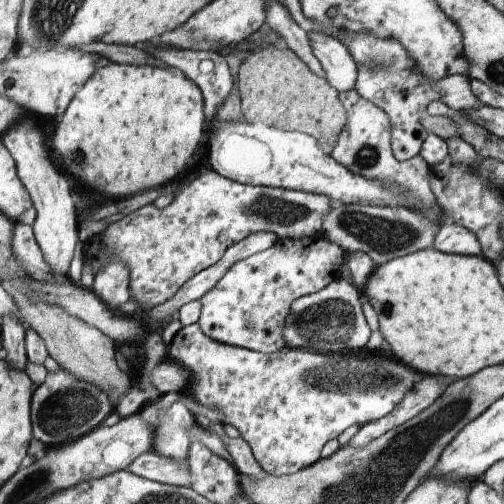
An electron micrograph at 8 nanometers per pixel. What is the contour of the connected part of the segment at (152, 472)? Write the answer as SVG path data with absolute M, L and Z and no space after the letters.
M154 451L141 454L127 469L134 474L156 482L179 487L190 487L191 476L188 462L173 461L158 455Z

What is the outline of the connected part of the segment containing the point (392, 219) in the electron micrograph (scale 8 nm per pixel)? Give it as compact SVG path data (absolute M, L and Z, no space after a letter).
M354 203L332 209L324 217L321 234L338 243L345 251L366 252L377 267L393 258L432 248L440 229L440 225L426 215L404 206L379 207Z

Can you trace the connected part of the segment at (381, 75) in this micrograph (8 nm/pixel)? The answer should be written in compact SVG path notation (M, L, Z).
M333 32L333 36L341 40L353 55L358 64L355 89L362 98L382 107L391 118L393 153L399 160L406 161L420 152L420 147L429 135L421 123L421 112L432 100L439 99L452 111L466 111L476 105L482 105L478 97L471 91L471 82L466 75L448 75L439 81L422 77L414 70L415 62L405 51L400 42L388 37L383 39L374 34Z

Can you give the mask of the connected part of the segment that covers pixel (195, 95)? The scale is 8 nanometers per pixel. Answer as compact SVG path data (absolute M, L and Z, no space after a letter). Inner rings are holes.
M110 63L96 69L70 101L53 133L52 148L80 187L88 186L110 198L134 196L167 184L184 170L200 144L204 113L201 87L173 67Z

